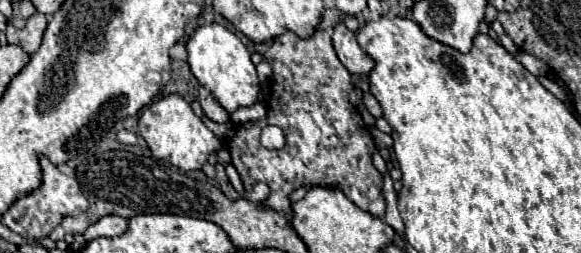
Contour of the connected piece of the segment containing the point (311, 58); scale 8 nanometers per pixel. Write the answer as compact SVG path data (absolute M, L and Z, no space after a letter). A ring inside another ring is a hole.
M317 30L311 38L297 38L297 34L285 32L283 36L277 36L273 40L269 50L265 52L265 58L269 60L269 64L273 68L271 98L269 98L269 104L267 104L267 116L257 120L257 122L241 124L237 128L237 132L231 138L227 138L227 150L231 154L231 164L239 172L245 190L251 192L255 182L267 182L269 188L271 188L271 194L265 200L265 204L269 208L273 208L273 210L291 214L289 194L293 190L297 190L301 186L335 186L335 188L343 190L347 194L347 198L351 202L355 202L361 210L373 214L375 218L383 218L383 214L385 214L385 200L381 196L383 176L379 174L379 170L371 162L371 154L375 150L375 142L373 142L373 136L371 136L369 128L365 126L361 114L355 110L353 104L349 104L349 92L353 88L351 76L349 76L347 68L339 62L337 54L335 54L335 50L331 46L329 32ZM319 106L323 106L331 114L331 118L335 118L343 126L337 126L337 130L319 130L319 124L313 118L315 116L313 112ZM269 124L279 126L283 130L285 138L287 138L285 146L281 150L267 150L259 142L261 130L265 126L269 126Z

